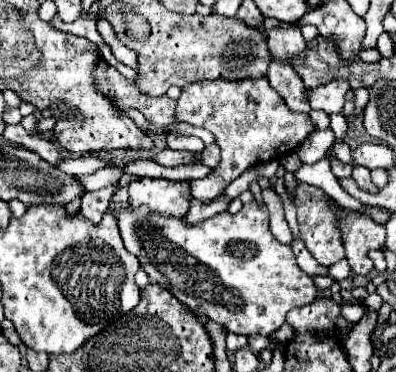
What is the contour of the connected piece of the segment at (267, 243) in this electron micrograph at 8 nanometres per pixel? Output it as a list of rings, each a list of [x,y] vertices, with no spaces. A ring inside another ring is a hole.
[[[256,200],[244,204],[236,214],[222,212],[196,226],[188,226],[182,220],[174,218],[162,218],[148,212],[144,206],[138,210],[128,208],[116,212],[114,216],[118,218],[126,248],[140,260],[140,266],[150,276],[150,280],[172,292],[190,310],[198,310],[202,316],[208,316],[210,320],[224,326],[228,332],[244,336],[270,336],[286,322],[286,314],[292,308],[306,306],[318,296],[314,280],[298,268],[290,246],[280,244],[272,236],[268,226],[268,210],[266,206],[258,206]]]

